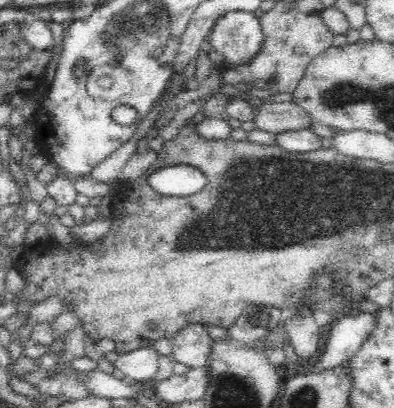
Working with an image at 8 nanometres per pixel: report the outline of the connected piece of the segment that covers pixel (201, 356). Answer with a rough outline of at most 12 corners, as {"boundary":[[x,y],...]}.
{"boundary":[[203,323],[172,336],[174,360],[189,369],[208,364],[212,338]]}

